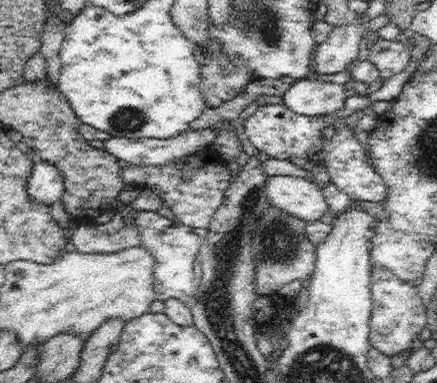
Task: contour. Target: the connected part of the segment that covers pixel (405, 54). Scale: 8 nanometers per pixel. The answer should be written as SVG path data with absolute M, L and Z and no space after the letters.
M379 38L369 49L368 60L372 61L380 73L382 80L402 72L411 62L412 47L402 44L398 40L384 40Z

